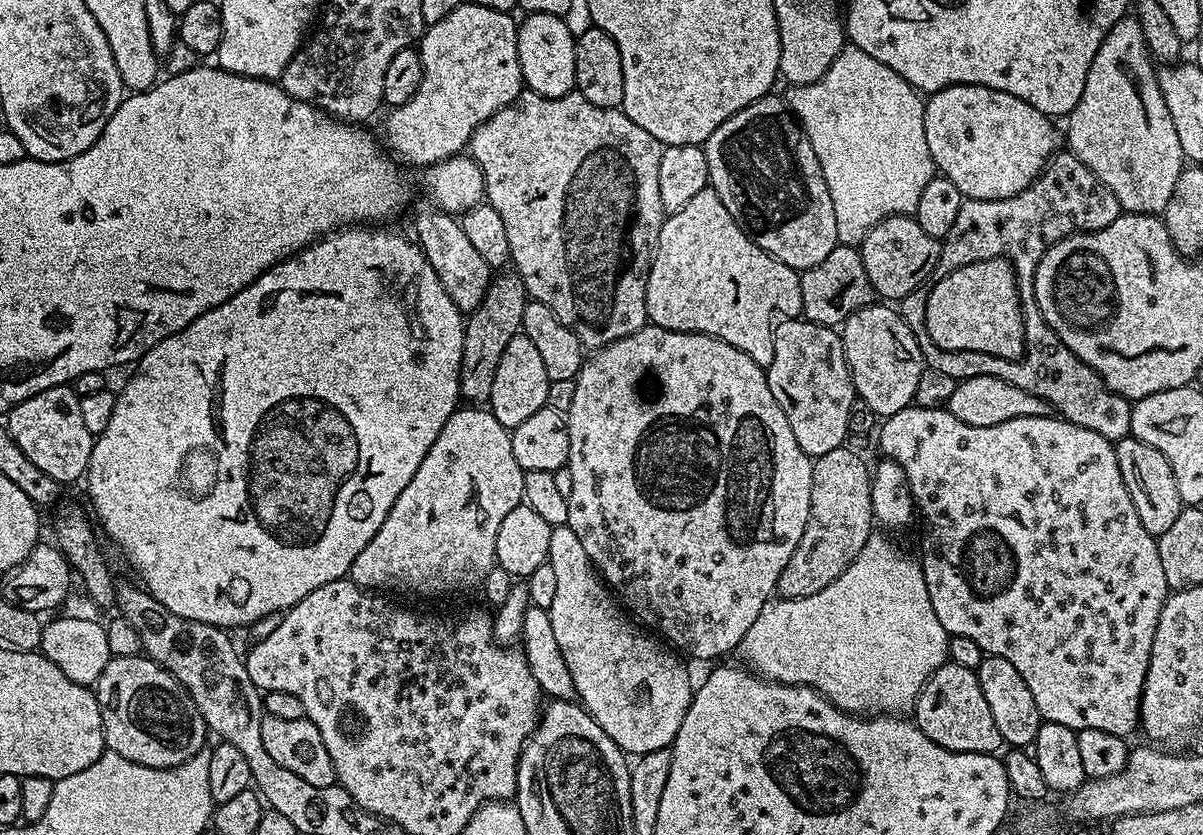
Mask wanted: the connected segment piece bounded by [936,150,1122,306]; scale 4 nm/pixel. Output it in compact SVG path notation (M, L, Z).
M1060 150L1026 190L997 200L965 199L954 226L950 226L950 234L942 238L936 272L945 274L968 263L1010 254L1020 303L1032 306L1036 302L1034 278L1038 262L1049 248L1077 232L1102 230L1120 215L1122 209L1112 191L1071 151Z

